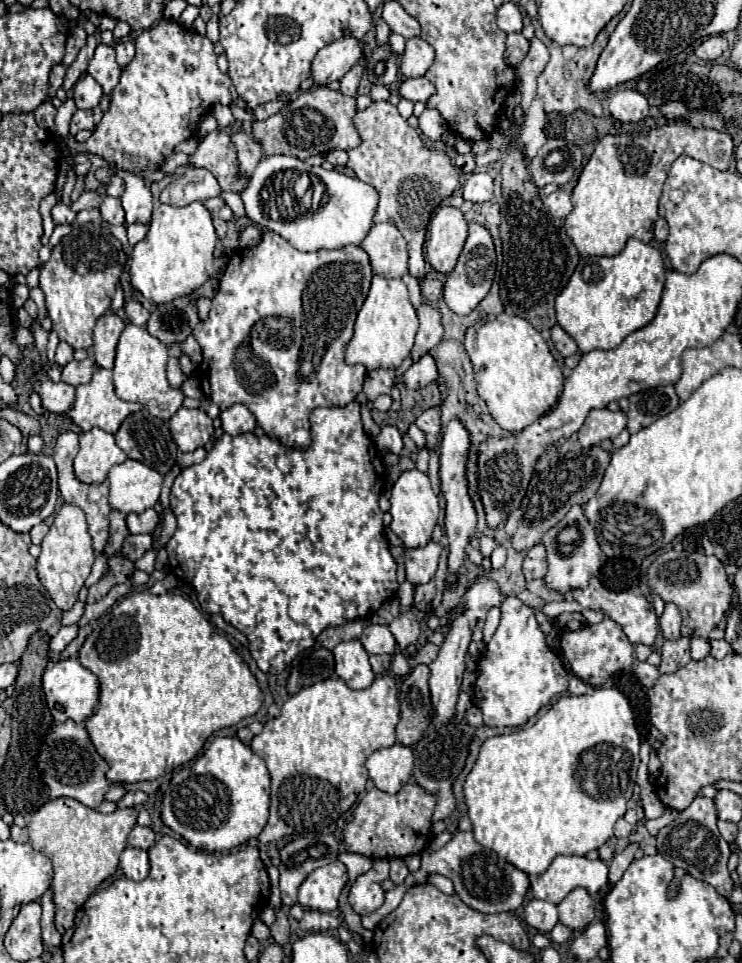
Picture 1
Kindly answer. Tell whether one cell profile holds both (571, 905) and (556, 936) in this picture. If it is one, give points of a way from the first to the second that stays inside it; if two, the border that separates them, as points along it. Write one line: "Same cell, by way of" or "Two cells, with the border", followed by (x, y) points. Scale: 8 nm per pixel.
Two cells, with the border (559, 922), (565, 925), (565, 927), (569, 927), (569, 929), (572, 929), (575, 935)

